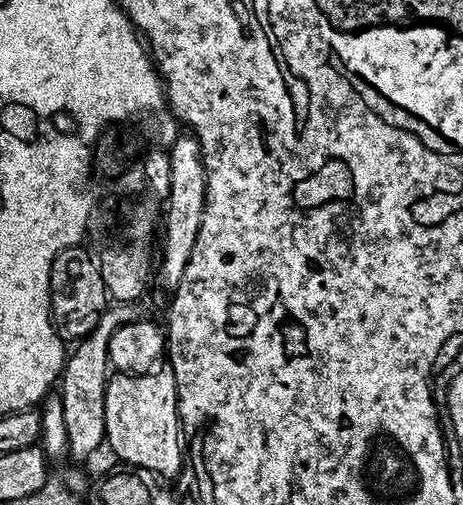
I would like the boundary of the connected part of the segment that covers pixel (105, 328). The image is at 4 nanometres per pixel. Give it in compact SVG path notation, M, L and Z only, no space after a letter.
M108 307L96 329L76 341L76 350L67 354L66 364L58 381L58 395L62 398L62 411L66 411L68 452L73 458L88 457L99 445L105 444L106 387L110 376L108 344L111 342L112 333L120 325L133 320L134 313L130 310L132 309L128 307Z

